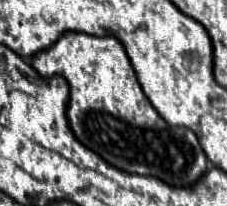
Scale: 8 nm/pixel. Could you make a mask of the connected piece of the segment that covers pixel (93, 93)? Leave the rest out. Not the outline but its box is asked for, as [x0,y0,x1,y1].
[32,31,208,187]

